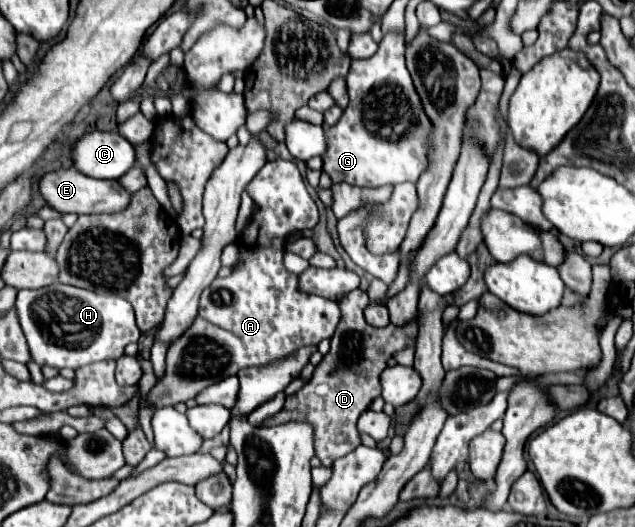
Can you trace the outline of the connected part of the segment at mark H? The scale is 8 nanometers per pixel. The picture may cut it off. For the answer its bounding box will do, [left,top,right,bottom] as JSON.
[16,284,140,368]

